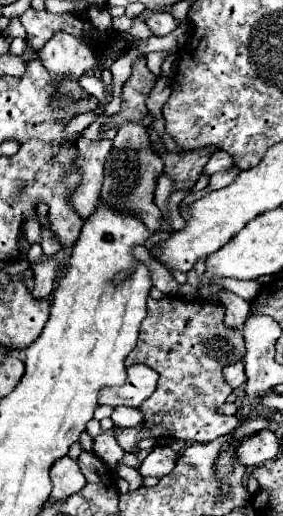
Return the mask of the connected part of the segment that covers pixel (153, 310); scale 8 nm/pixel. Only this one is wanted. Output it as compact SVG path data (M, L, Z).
M175 296L147 300L147 316L141 322L141 332L135 350L125 358L125 366L143 362L159 374L157 390L140 406L149 432L121 432L119 446L125 452L137 452L135 444L143 438L179 438L185 442L213 442L237 428L235 416L223 416L215 410L231 394L221 370L227 364L239 362L245 356L243 336L223 324L225 308L207 302L183 302Z

